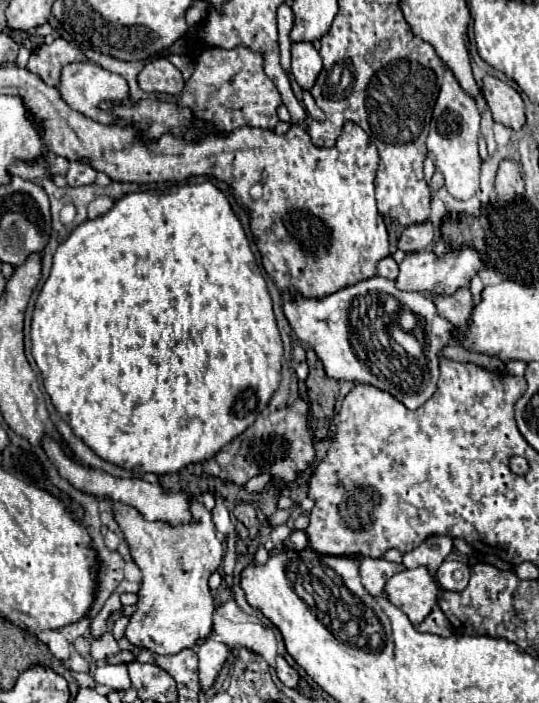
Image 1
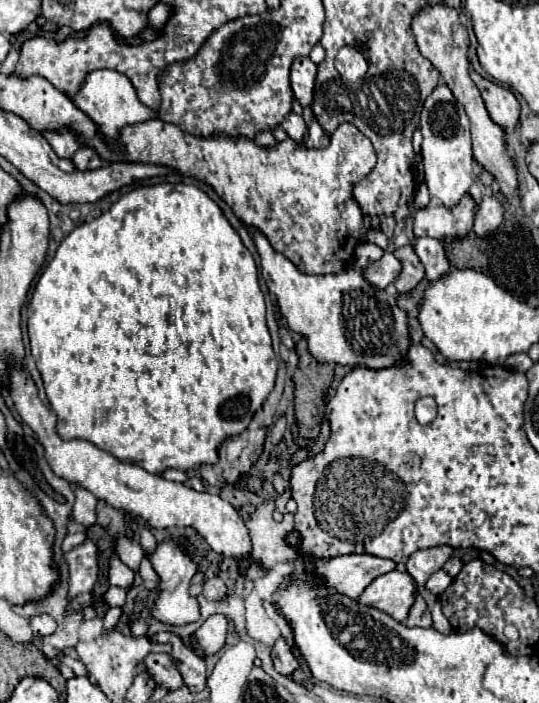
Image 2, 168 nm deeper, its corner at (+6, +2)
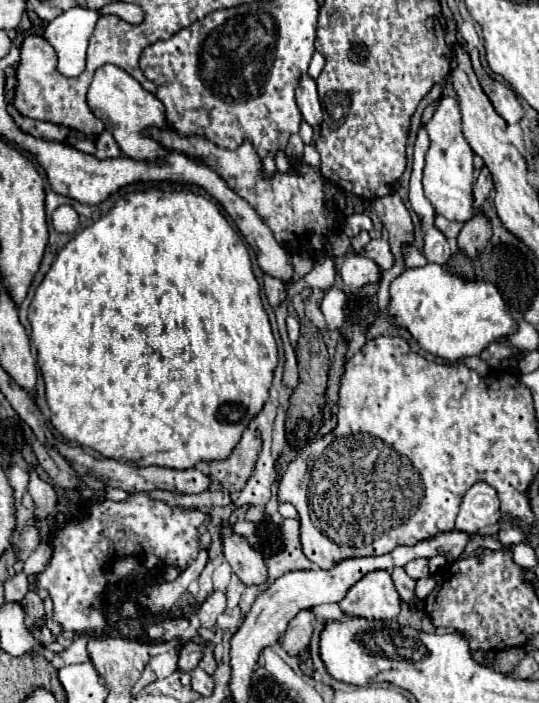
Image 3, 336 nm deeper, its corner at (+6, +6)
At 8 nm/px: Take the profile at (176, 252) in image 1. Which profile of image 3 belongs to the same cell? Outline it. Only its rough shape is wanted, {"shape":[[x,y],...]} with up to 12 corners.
{"shape":[[150,187],[28,309],[54,429],[226,459],[278,365],[246,243]]}

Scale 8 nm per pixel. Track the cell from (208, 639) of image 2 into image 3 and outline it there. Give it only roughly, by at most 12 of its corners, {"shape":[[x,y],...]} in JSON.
{"shape":[[214,591],[198,609],[200,627],[214,629],[226,595]]}

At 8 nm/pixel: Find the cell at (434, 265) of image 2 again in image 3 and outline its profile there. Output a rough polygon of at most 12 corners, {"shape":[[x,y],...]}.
{"shape":[[412,245],[404,249],[407,268],[428,264],[426,258]]}

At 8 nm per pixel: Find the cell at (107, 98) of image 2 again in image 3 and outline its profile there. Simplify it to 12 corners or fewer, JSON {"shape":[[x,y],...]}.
{"shape":[[116,65],[96,69],[86,99],[122,155],[168,155],[142,135],[168,127],[164,105]]}

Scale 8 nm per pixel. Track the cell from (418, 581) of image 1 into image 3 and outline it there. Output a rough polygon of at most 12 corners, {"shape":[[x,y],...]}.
{"shape":[[388,571],[364,575],[338,605],[356,617],[396,619]]}

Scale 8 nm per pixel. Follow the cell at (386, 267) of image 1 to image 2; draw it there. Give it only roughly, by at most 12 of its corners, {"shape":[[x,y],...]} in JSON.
{"shape":[[374,243],[354,249],[354,267],[368,267],[384,255]]}

